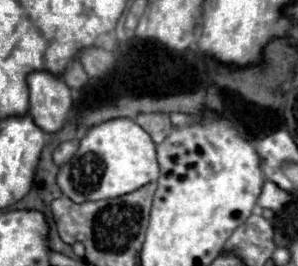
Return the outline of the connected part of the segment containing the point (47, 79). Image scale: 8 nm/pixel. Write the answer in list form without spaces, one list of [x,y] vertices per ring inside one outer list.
[[[32,71],[26,77],[30,91],[30,115],[44,131],[56,133],[64,127],[72,107],[66,81],[50,71]]]

